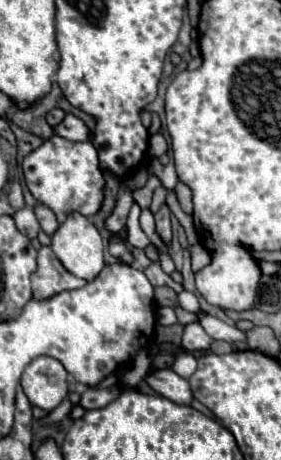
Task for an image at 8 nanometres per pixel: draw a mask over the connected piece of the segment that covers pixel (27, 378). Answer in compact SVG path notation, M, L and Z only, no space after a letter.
M41 355L25 367L21 385L33 405L53 411L67 397L67 371L57 359Z

